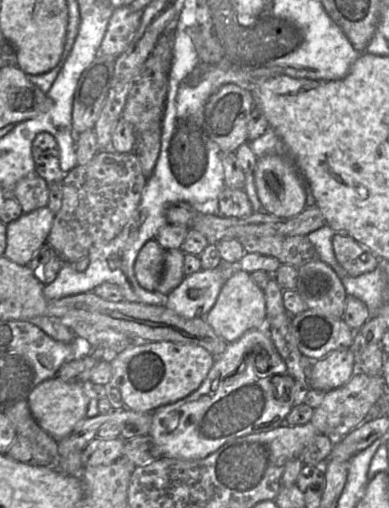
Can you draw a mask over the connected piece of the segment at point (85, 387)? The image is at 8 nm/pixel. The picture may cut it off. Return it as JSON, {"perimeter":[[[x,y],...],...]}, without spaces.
{"perimeter":[[[55,376],[36,386],[29,394],[27,401],[38,425],[58,442],[69,435],[74,427],[87,417],[90,384],[77,380],[64,381]]]}

